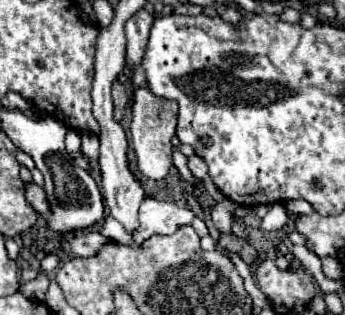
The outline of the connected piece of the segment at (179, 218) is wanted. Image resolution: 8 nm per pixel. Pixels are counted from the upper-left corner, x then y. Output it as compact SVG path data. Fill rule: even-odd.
M144 199L139 210L140 236L132 237L136 244L141 245L152 235L172 235L178 227L190 225L192 219L194 213L190 209L156 199Z

